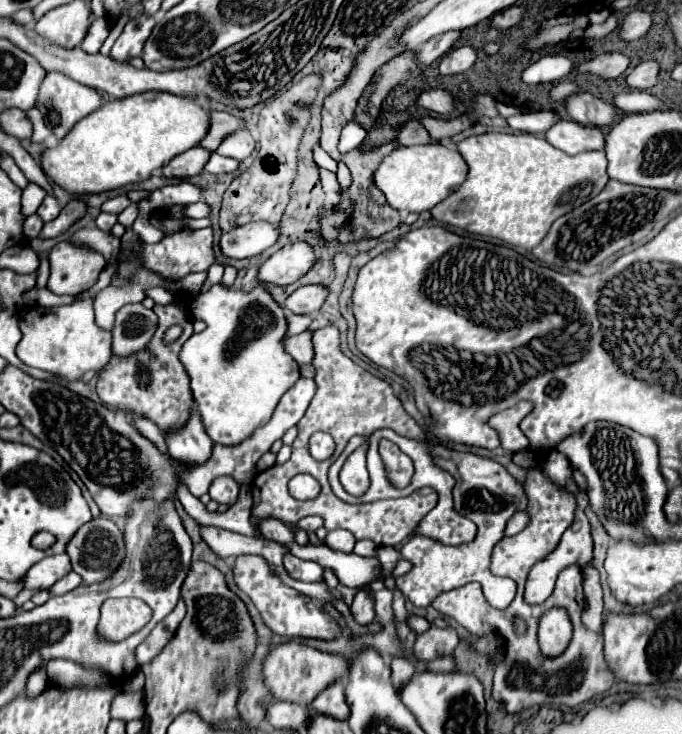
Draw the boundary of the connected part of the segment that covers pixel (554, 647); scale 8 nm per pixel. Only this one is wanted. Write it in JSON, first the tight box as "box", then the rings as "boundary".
{"box":[538,609,572,657],"boundary":[[[550,609],[540,618],[538,643],[546,657],[558,657],[572,639],[572,621],[566,609]]]}

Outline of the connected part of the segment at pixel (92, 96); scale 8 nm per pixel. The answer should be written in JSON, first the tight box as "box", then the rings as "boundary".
{"box":[36,71,102,139],"boundary":[[[46,71],[44,85],[40,87],[40,97],[36,103],[46,119],[46,125],[54,131],[54,135],[58,139],[66,137],[70,133],[70,129],[84,117],[88,117],[90,113],[94,113],[96,109],[102,107],[102,97],[95,89],[78,83],[65,75],[56,71]]]}

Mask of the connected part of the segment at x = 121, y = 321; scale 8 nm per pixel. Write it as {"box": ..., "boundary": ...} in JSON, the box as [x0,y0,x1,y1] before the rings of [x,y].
{"box":[112,303,158,355],"boundary":[[[142,303],[126,305],[116,317],[112,329],[112,351],[116,355],[130,355],[136,349],[144,349],[152,339],[158,325],[158,317],[152,309],[146,309]]]}

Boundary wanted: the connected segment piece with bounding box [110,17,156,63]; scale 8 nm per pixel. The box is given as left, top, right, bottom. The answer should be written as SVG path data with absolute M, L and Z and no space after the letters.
M136 17L136 21L128 21L124 33L112 47L110 57L118 63L128 63L134 57L142 57L144 45L152 35L154 25L156 25L154 17Z

